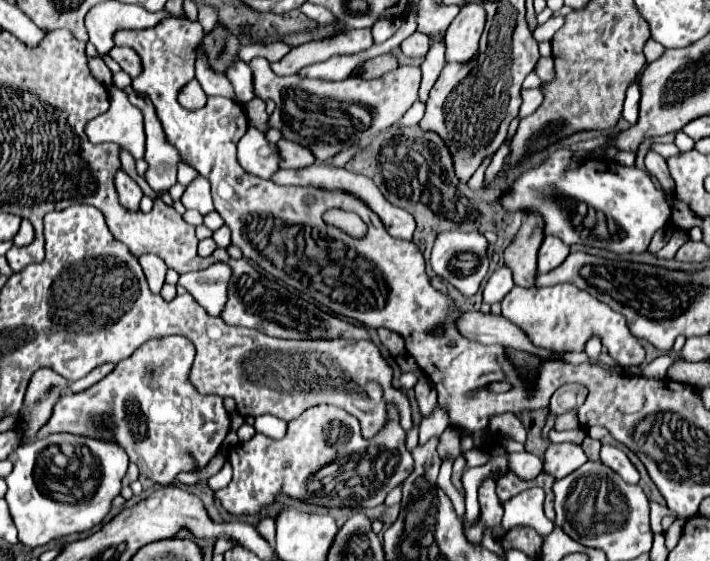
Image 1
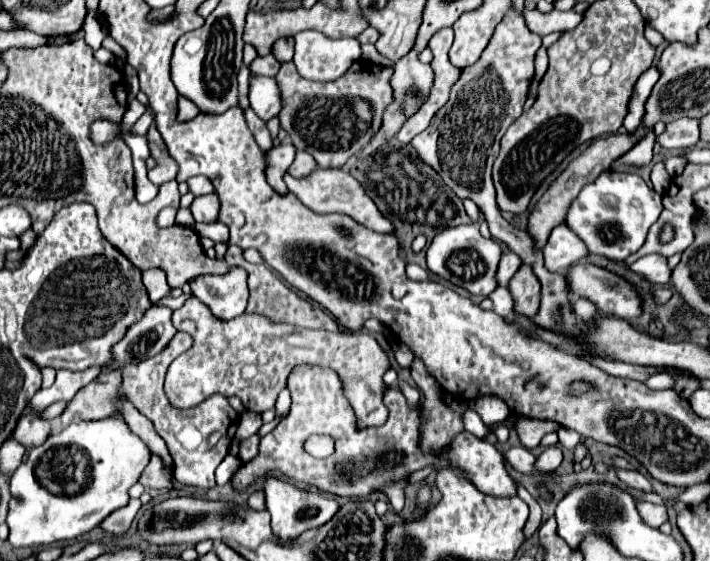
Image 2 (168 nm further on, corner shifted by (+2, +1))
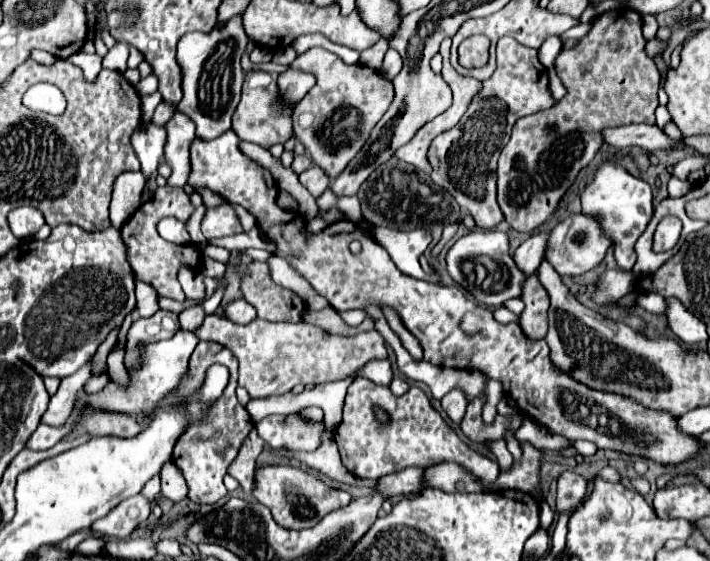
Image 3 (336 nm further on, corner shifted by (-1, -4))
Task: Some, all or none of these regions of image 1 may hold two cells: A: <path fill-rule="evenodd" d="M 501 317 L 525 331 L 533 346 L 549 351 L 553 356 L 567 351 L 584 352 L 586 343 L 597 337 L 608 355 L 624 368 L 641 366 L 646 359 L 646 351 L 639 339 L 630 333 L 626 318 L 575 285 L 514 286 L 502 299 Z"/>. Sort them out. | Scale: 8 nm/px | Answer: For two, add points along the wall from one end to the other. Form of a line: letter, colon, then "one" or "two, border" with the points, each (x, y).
A: one

